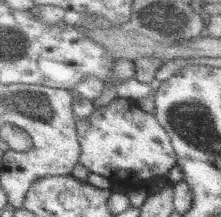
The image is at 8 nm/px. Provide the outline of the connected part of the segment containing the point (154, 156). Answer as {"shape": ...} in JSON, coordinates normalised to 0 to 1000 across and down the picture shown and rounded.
{"shape":[[[525,447],[389,544],[344,535],[335,571],[362,677],[353,747],[403,797],[448,802],[543,866],[597,866],[615,829],[742,816],[801,747],[751,604],[597,456]]]}

